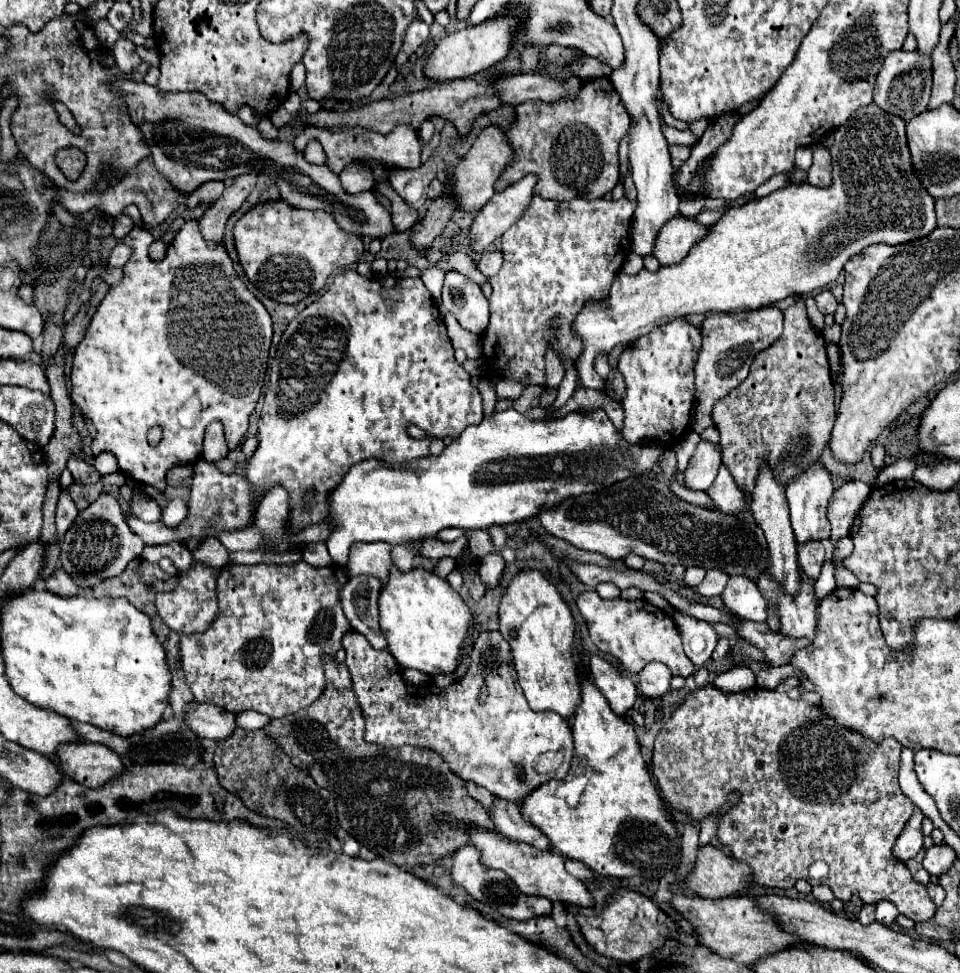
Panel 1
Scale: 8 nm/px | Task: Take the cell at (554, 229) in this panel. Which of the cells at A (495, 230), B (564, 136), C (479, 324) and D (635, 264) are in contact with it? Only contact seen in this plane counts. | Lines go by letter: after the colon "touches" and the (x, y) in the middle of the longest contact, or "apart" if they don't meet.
A: touches (521, 216)
B: touches (569, 200)
C: touches (488, 317)
D: touches (625, 258)

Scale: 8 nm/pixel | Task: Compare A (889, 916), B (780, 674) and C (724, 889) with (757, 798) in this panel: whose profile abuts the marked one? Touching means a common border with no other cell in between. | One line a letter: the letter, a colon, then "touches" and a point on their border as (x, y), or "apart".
A: touches (891, 903)
B: touches (763, 688)
C: touches (742, 862)

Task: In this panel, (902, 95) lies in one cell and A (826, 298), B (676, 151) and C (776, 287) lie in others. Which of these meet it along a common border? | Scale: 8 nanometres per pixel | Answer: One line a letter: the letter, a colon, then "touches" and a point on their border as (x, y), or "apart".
A: apart
B: apart
C: touches (889, 113)

